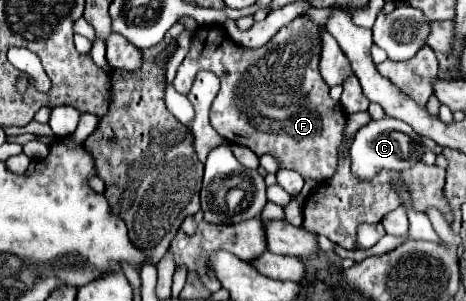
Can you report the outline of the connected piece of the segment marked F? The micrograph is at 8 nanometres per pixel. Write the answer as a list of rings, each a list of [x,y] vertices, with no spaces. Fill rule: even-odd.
[[[296,17],[286,27],[282,27],[264,47],[248,49],[236,45],[222,25],[204,25],[196,31],[190,53],[180,65],[180,93],[186,95],[192,87],[192,81],[200,69],[212,71],[220,79],[220,91],[210,109],[212,127],[230,143],[244,145],[256,155],[270,153],[276,157],[280,169],[294,169],[304,179],[328,181],[338,167],[338,149],[344,141],[346,113],[342,113],[340,101],[330,97],[330,87],[318,71],[320,61],[320,31],[322,27],[314,25],[306,17]]]

